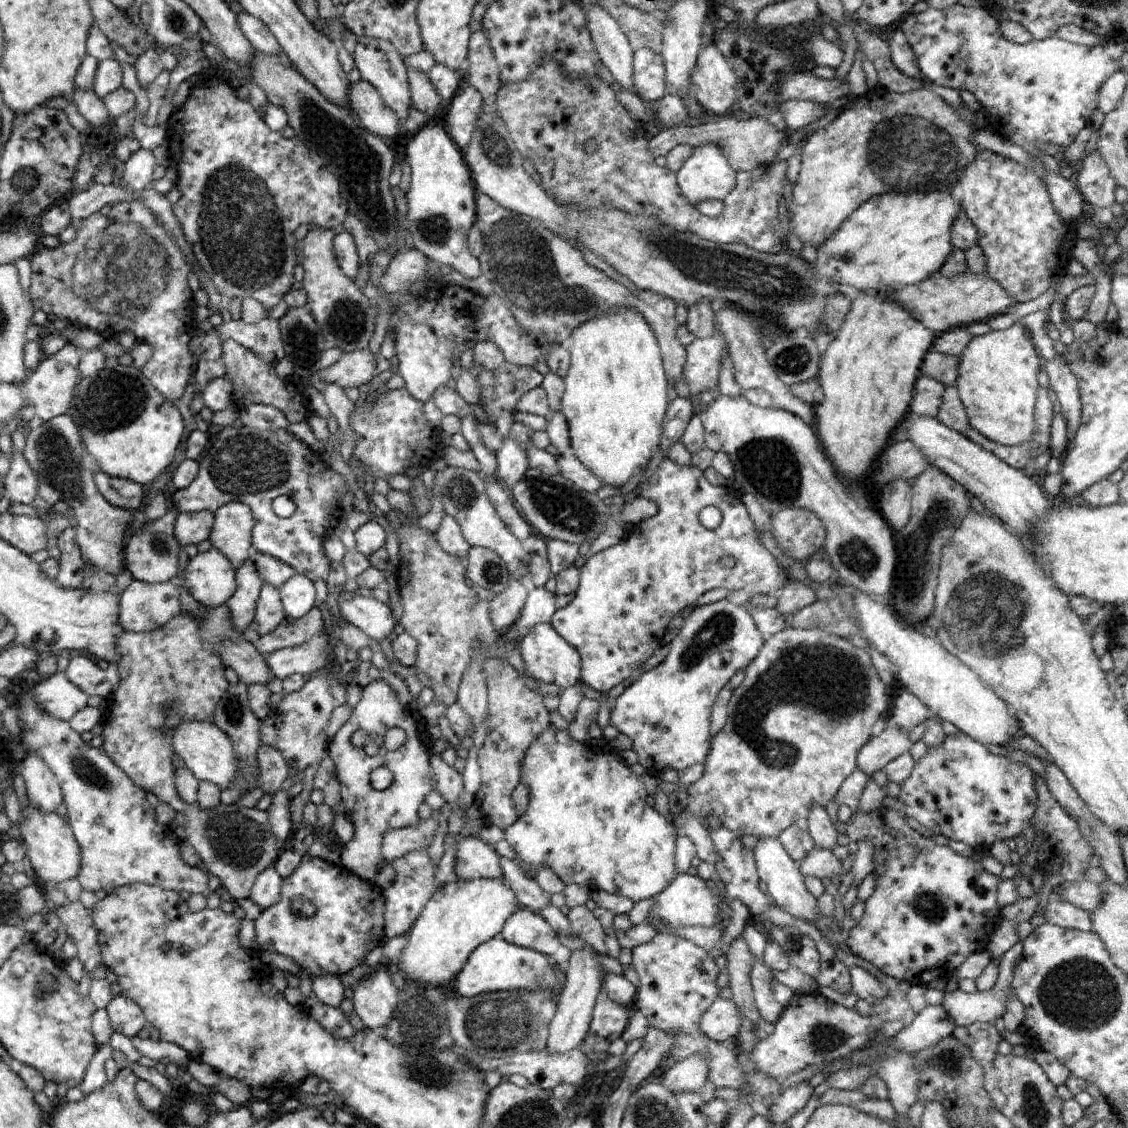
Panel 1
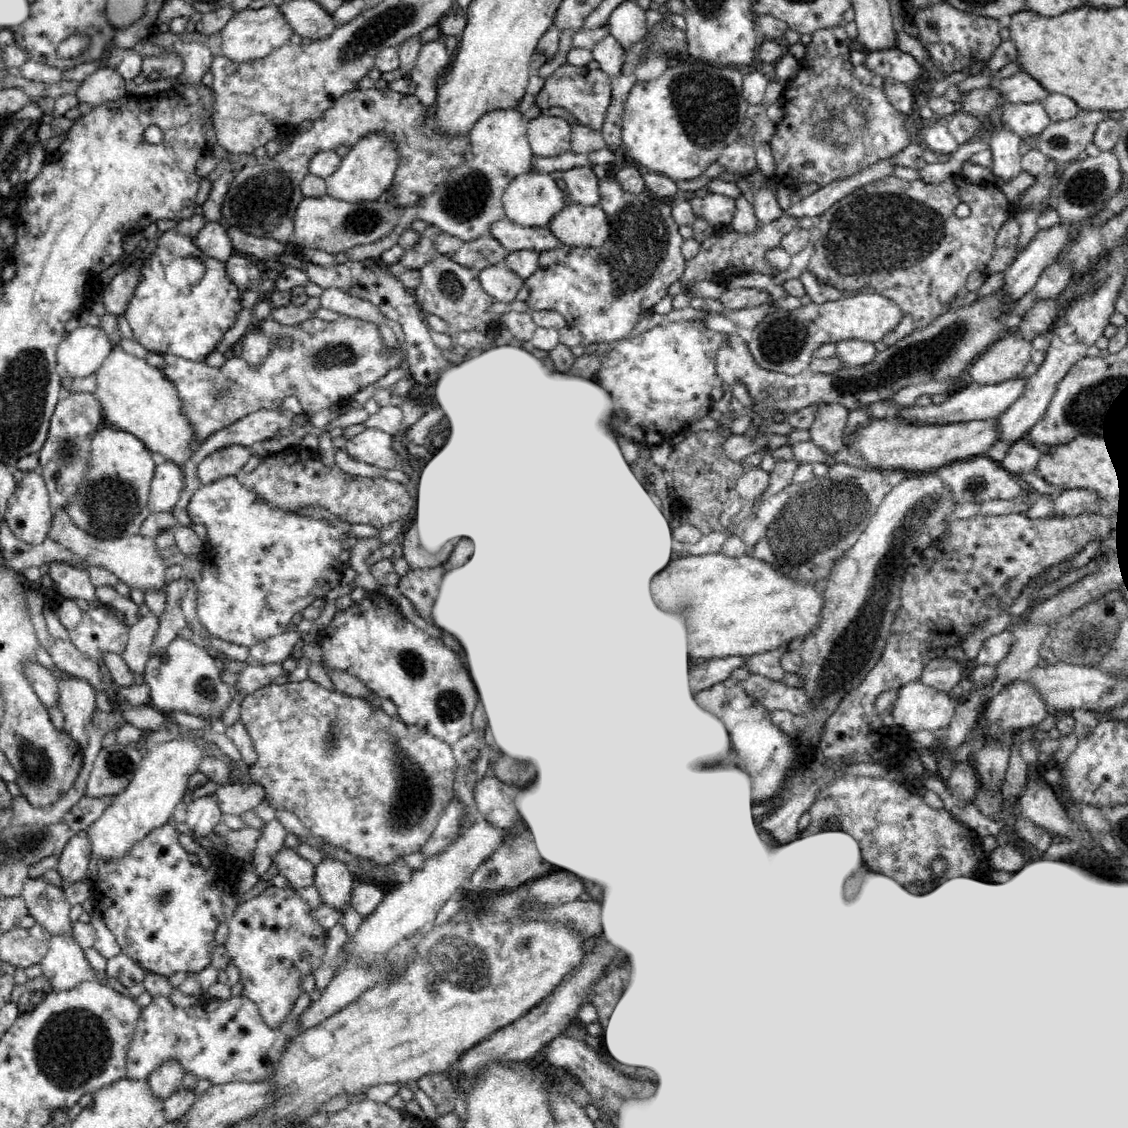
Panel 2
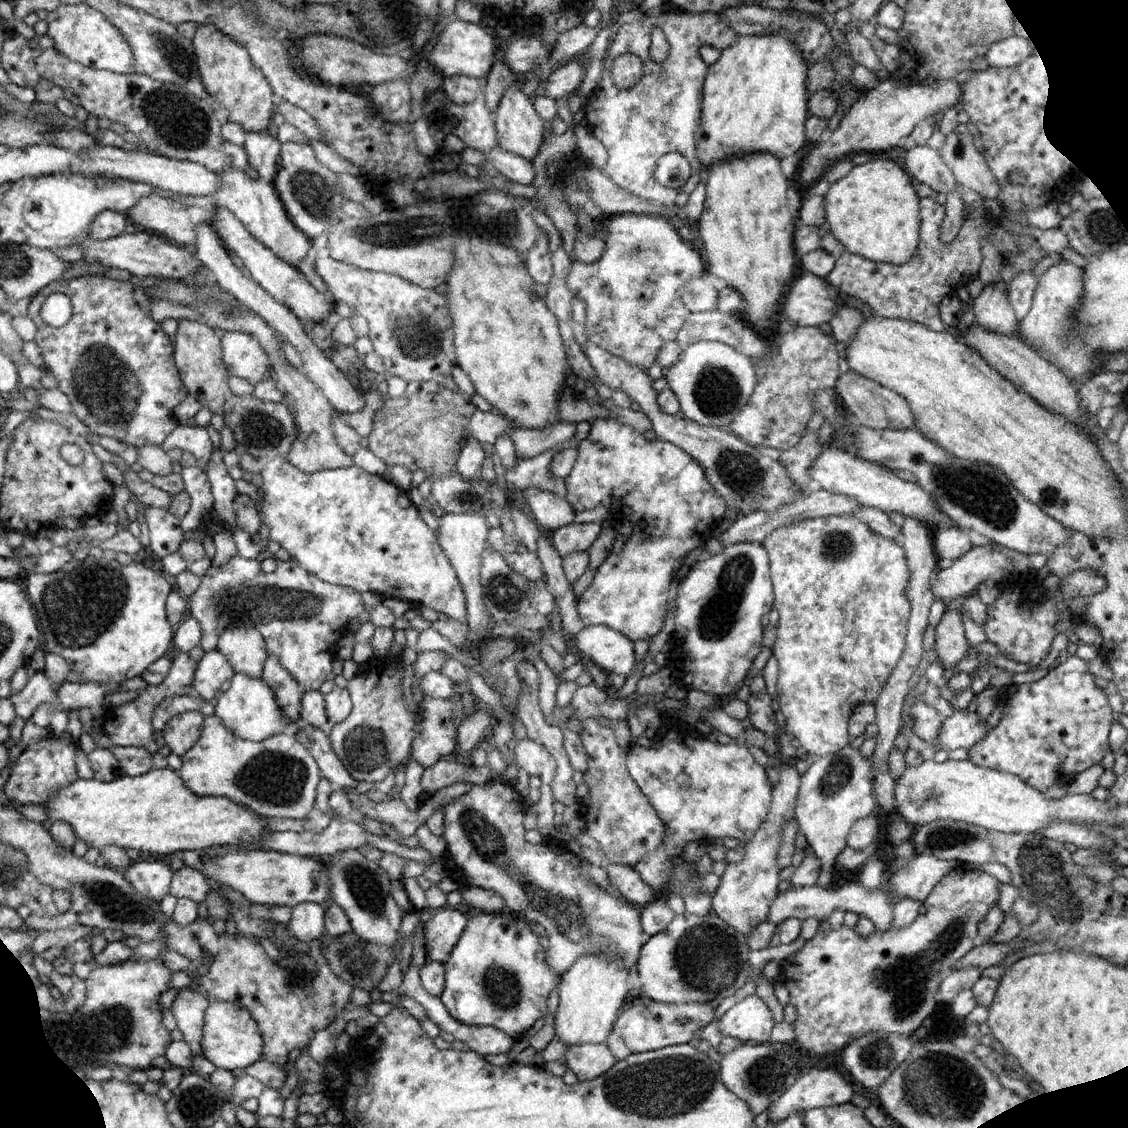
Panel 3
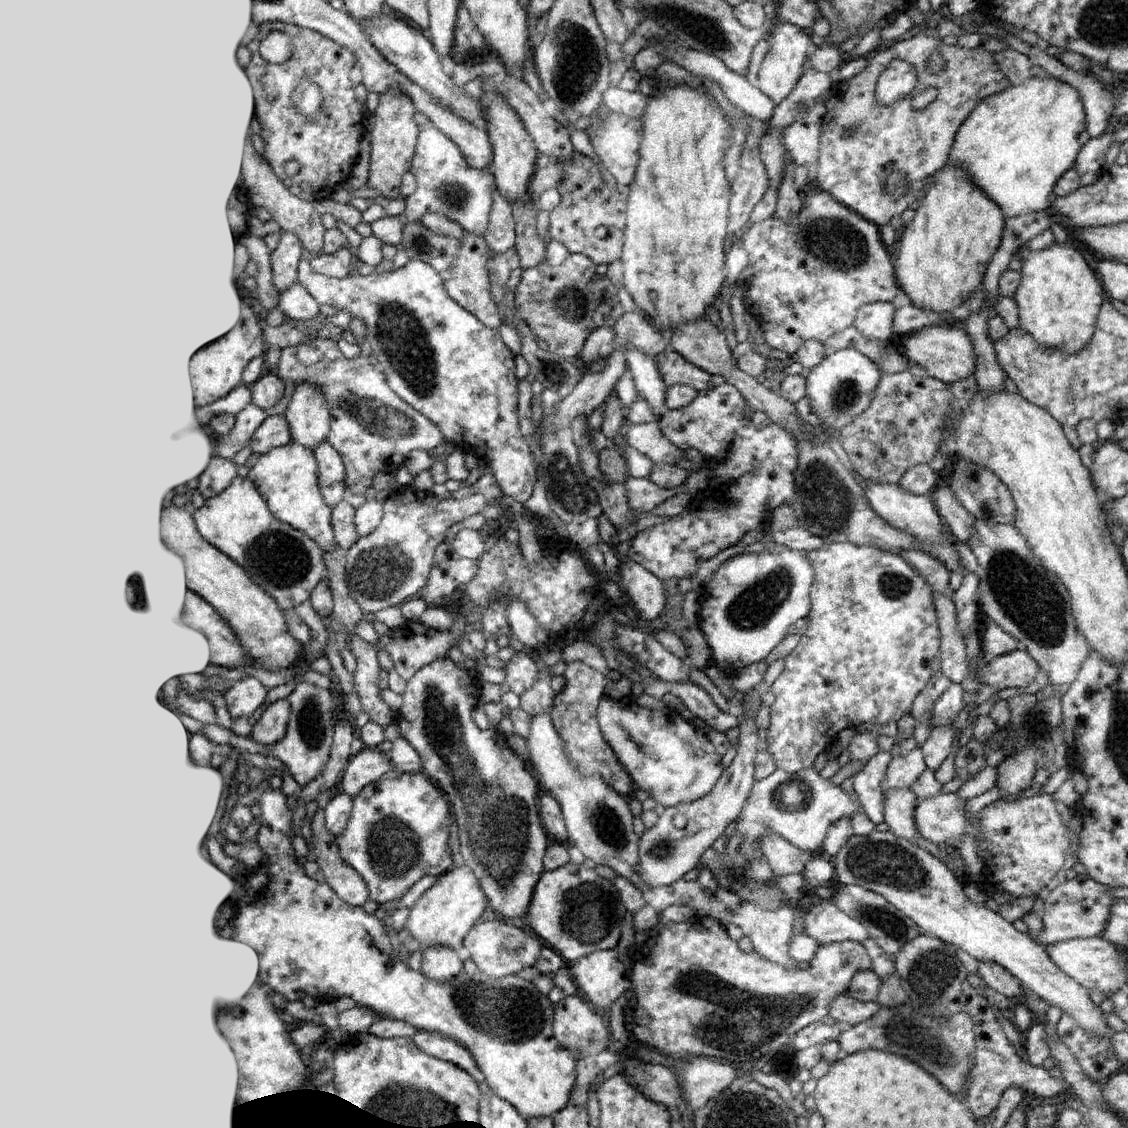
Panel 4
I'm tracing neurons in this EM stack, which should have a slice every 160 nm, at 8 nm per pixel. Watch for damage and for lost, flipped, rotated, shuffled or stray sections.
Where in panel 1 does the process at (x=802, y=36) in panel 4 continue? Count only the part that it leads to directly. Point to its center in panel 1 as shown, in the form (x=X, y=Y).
(x=707, y=175)

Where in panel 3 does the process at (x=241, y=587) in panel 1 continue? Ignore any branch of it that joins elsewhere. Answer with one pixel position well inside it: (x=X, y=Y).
(x=289, y=692)

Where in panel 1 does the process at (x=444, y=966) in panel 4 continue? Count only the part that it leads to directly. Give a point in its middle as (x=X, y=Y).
(x=375, y=998)

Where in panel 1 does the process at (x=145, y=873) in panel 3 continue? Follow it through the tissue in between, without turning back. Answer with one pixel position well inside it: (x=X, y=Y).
(x=85, y=674)

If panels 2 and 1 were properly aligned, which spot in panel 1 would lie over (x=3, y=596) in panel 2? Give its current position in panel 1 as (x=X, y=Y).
(x=632, y=1083)

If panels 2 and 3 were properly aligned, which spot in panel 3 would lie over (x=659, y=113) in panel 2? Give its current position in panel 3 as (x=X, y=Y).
(x=112, y=639)

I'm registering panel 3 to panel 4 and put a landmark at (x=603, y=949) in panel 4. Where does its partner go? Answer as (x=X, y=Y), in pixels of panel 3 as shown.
(x=736, y=989)

